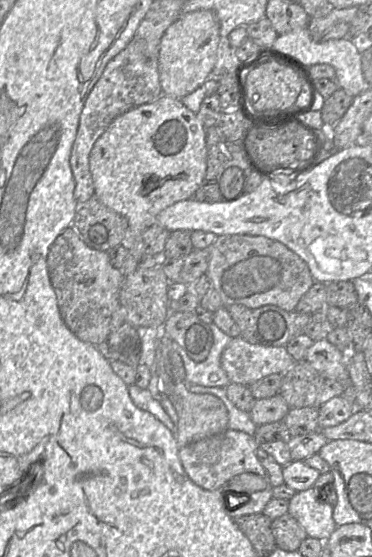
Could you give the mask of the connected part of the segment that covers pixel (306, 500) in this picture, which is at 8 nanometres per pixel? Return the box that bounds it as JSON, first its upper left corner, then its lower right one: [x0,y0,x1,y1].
[288,487,337,541]

